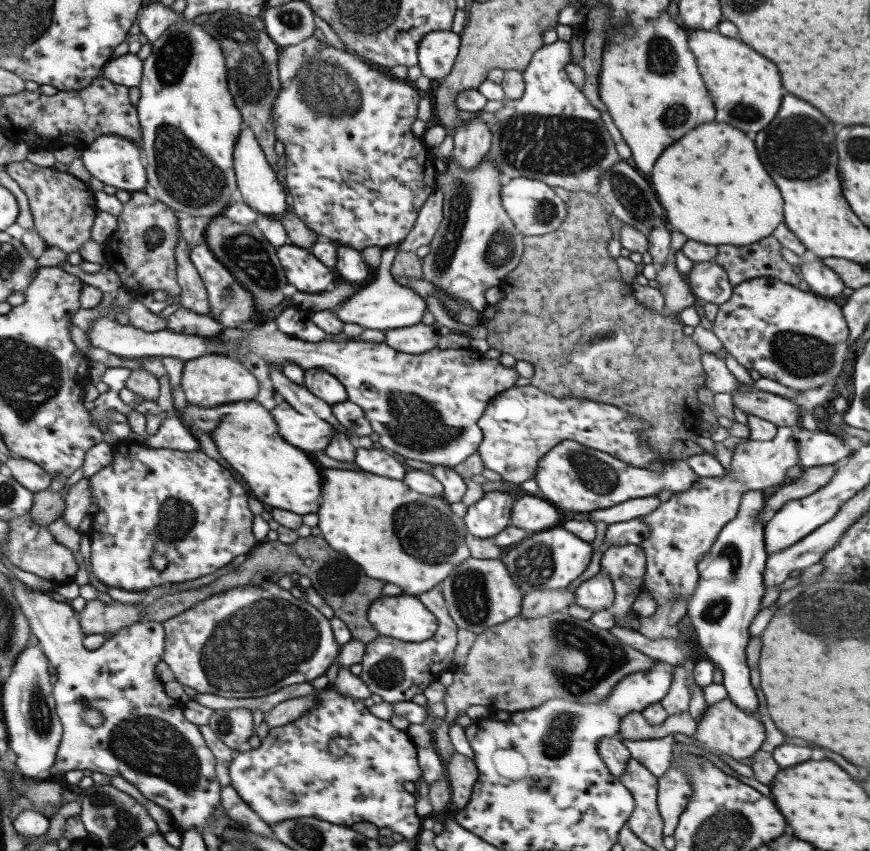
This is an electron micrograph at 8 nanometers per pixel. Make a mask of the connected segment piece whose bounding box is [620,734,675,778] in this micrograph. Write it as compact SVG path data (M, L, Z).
M672 734L660 739L620 739L630 756L637 759L653 776L659 778L671 763L672 745L675 742Z

